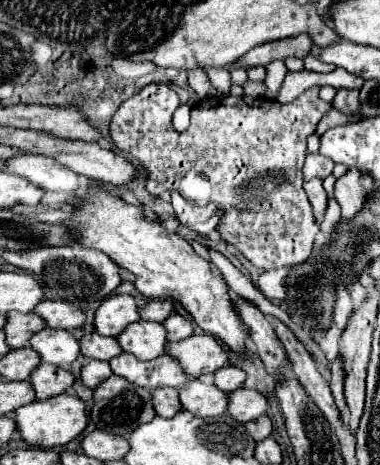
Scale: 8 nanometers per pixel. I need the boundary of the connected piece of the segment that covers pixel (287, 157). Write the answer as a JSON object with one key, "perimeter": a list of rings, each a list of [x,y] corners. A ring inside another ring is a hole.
{"perimeter":[[[151,83],[143,87],[137,95],[127,99],[111,121],[111,139],[117,149],[125,151],[129,157],[137,159],[149,173],[147,191],[151,195],[161,195],[165,191],[179,189],[183,181],[183,195],[195,205],[219,203],[225,207],[227,217],[219,223],[217,231],[223,239],[235,245],[245,259],[249,259],[259,269],[275,269],[285,265],[299,265],[309,259],[319,225],[313,219],[311,205],[303,191],[301,167],[307,155],[307,137],[315,133],[319,119],[331,107],[319,99],[319,87],[311,87],[295,101],[281,105],[267,97],[211,97],[203,99],[193,107],[193,125],[185,133],[175,133],[171,117],[179,107],[177,93],[165,83]],[[259,175],[271,175],[273,185],[263,185]]]}

